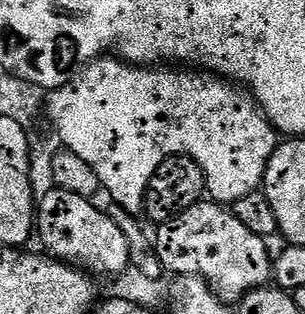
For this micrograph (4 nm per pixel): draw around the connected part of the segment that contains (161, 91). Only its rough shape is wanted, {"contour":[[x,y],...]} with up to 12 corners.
{"contour":[[86,64],[50,92],[60,144],[131,215],[187,155],[207,195],[262,188],[281,142],[246,90]]}

